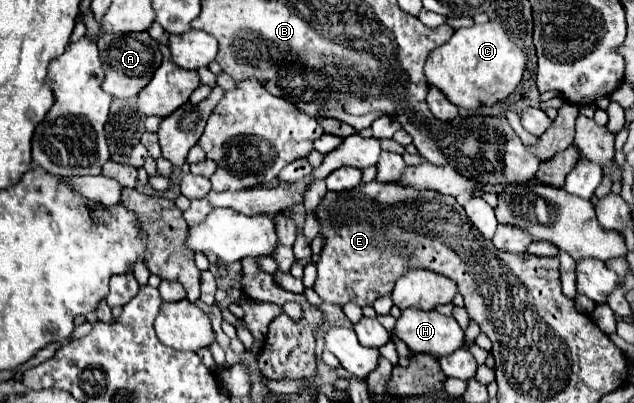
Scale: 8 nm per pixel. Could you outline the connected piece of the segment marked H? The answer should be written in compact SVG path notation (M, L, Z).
M406 308L396 322L394 336L402 338L408 344L410 352L414 352L414 354L426 352L426 354L432 354L432 356L446 356L446 354L458 350L460 346L464 346L464 330L456 322L456 318L454 316L444 316L436 310Z

